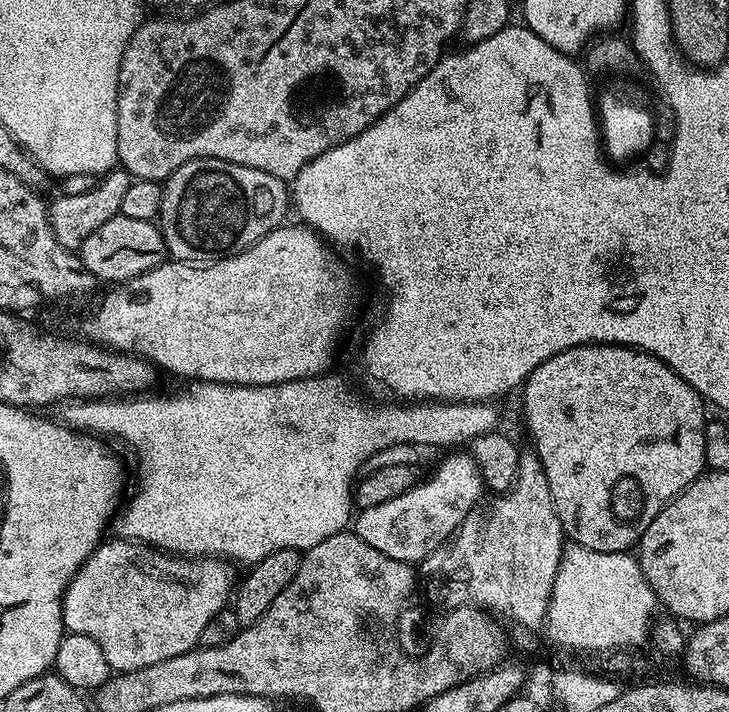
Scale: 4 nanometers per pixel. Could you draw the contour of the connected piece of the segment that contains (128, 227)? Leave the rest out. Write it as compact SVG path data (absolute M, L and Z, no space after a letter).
M118 215L110 218L110 222L98 226L98 230L94 230L94 234L90 234L86 242L82 242L78 255L86 269L100 282L109 280L107 283L115 286L123 284L125 280L138 278L165 263L168 247L159 227L153 221Z

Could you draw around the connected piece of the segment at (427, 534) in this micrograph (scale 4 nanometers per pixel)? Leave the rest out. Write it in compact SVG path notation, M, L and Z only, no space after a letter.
M464 450L453 452L456 453L446 457L425 480L423 477L413 488L406 490L406 494L398 494L398 498L390 498L382 502L382 506L359 509L354 520L356 536L362 538L362 542L374 546L374 550L382 550L386 558L394 558L413 566L419 565L419 560L426 559L431 552L439 553L455 537L460 523L479 505L476 503L480 500L480 492L485 491L484 479L480 477L480 471L471 454Z

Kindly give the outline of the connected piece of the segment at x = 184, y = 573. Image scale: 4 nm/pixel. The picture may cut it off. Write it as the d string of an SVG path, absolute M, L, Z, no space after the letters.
M119 538L110 540L101 543L100 547L92 551L90 558L86 558L86 562L76 571L74 578L68 583L68 588L64 592L64 605L62 606L65 629L71 634L86 634L90 638L94 638L94 642L98 642L98 646L102 646L102 654L106 654L106 662L112 667L113 673L142 670L146 666L154 666L154 662L166 662L170 658L178 658L178 654L191 652L193 648L199 645L202 629L210 623L210 618L214 618L214 614L218 614L218 610L225 608L233 595L234 580L232 584L232 572L228 569L231 567L220 558L185 558L161 552L159 548L150 548L146 544L131 540Z

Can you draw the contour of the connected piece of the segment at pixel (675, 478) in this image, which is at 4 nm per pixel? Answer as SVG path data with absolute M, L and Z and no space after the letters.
M580 344L576 348L562 350L546 358L546 362L535 368L524 381L523 392L524 424L528 427L529 438L532 439L531 447L546 470L546 482L550 482L550 498L554 498L554 510L564 527L565 537L571 543L581 544L599 552L628 552L635 549L640 543L642 534L646 534L646 526L650 526L650 522L654 522L659 512L705 471L706 401L681 376L670 370L670 366L666 366L659 358L651 356L648 352L641 352L638 348L624 348L620 344Z

